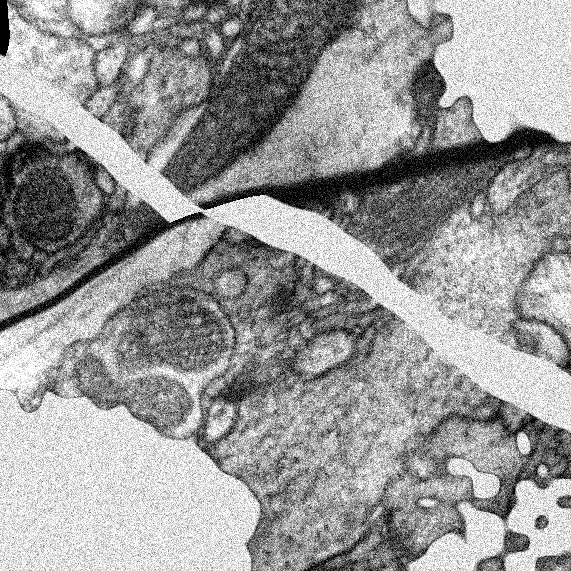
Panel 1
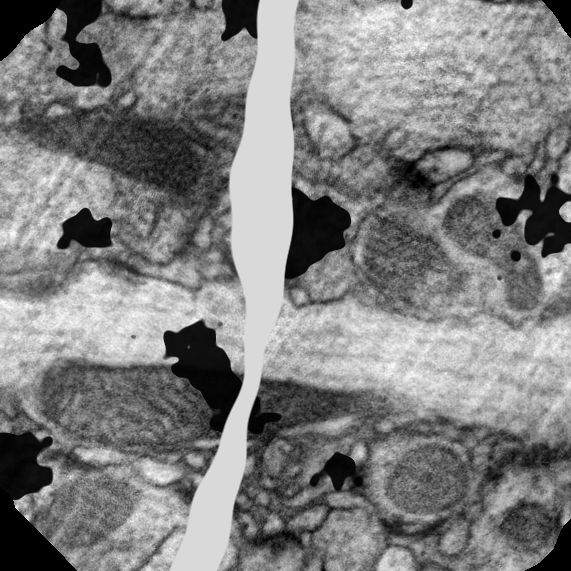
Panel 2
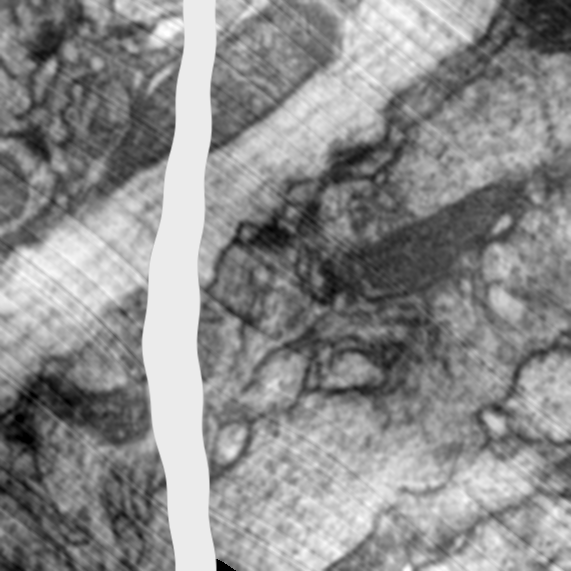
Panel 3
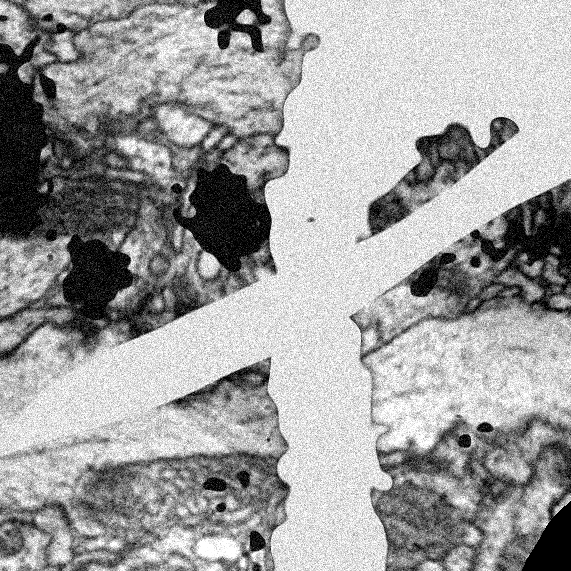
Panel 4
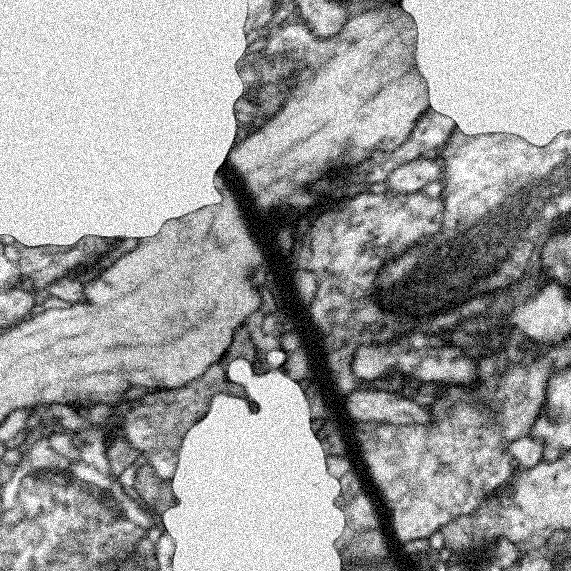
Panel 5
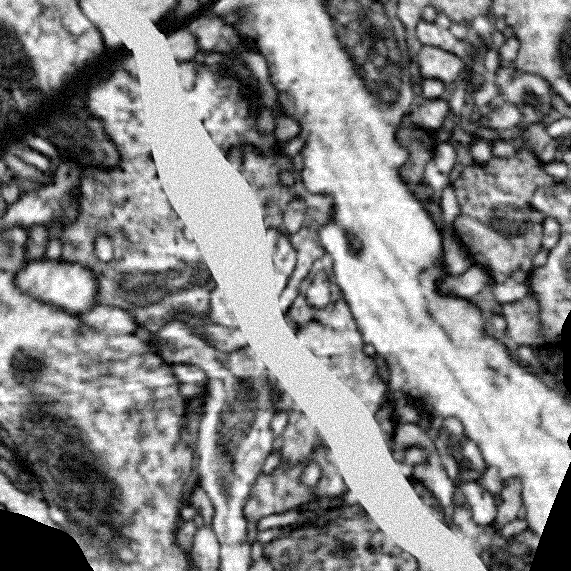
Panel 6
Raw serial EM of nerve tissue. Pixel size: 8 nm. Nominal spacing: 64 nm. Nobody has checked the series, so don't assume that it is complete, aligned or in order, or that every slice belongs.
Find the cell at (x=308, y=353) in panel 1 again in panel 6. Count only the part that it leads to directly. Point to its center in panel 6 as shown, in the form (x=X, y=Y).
(x=76, y=289)

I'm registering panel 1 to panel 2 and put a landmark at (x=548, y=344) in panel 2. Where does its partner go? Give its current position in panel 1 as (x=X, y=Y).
(x=41, y=352)

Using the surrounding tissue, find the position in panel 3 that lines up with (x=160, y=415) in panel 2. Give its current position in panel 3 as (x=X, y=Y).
(x=247, y=69)

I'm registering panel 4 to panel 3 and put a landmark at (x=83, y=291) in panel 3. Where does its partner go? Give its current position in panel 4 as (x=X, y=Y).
(x=398, y=381)

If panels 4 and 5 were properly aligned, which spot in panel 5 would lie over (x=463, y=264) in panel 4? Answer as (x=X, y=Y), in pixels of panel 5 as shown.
(x=166, y=431)

